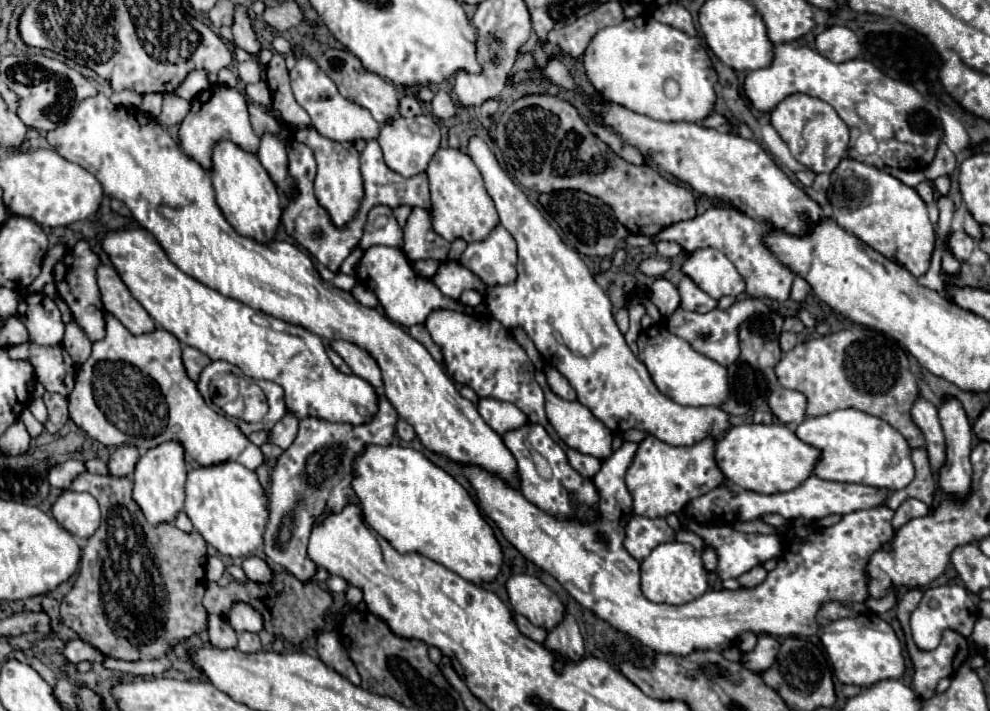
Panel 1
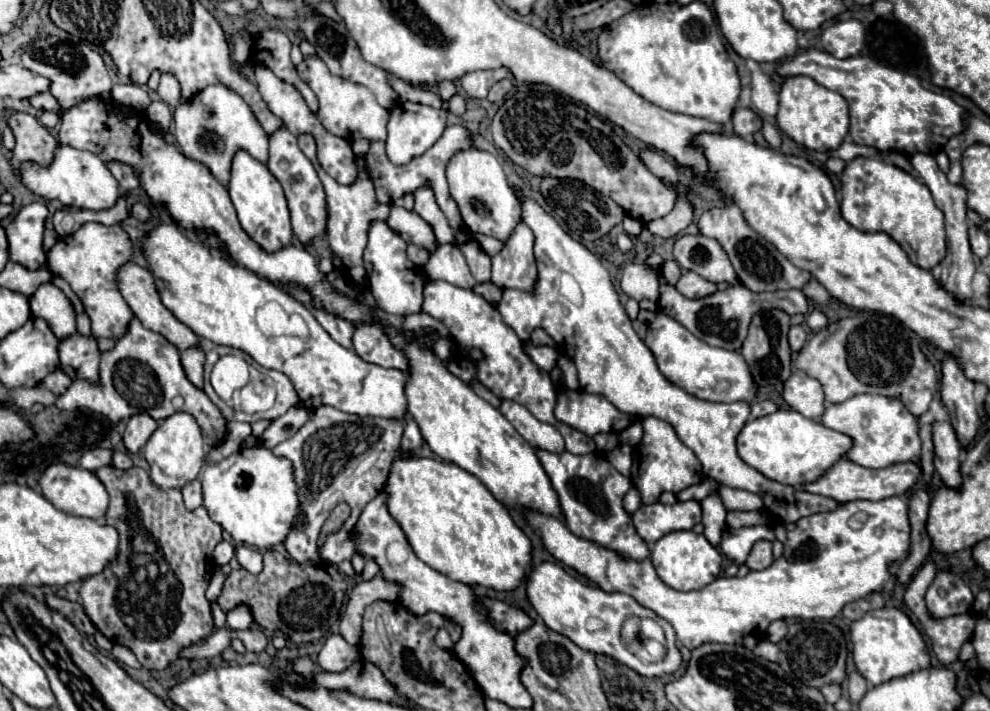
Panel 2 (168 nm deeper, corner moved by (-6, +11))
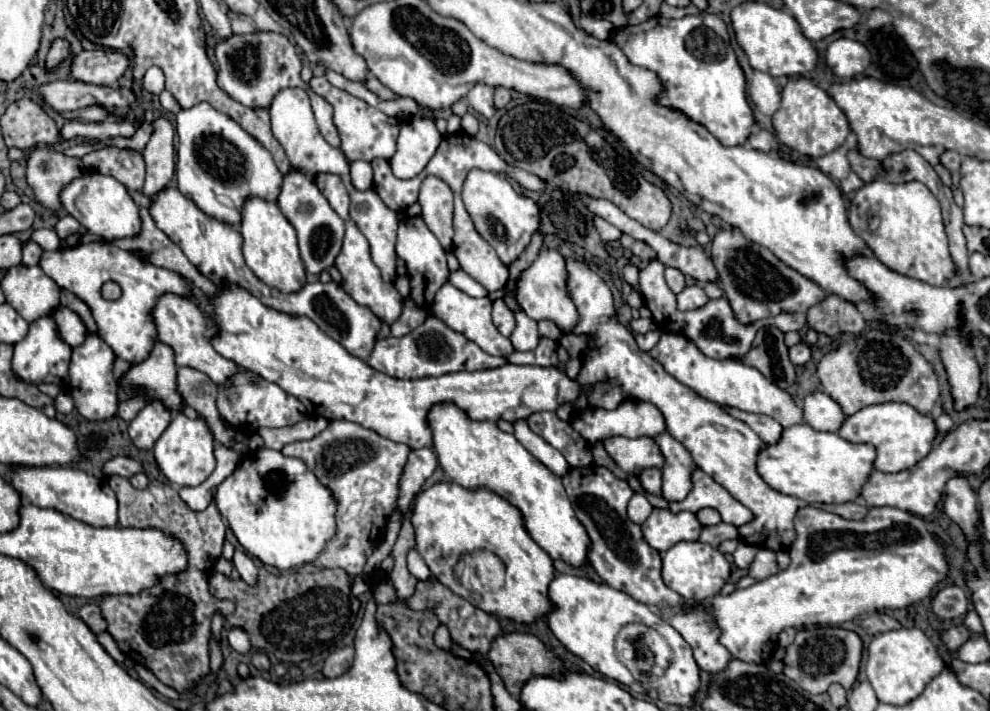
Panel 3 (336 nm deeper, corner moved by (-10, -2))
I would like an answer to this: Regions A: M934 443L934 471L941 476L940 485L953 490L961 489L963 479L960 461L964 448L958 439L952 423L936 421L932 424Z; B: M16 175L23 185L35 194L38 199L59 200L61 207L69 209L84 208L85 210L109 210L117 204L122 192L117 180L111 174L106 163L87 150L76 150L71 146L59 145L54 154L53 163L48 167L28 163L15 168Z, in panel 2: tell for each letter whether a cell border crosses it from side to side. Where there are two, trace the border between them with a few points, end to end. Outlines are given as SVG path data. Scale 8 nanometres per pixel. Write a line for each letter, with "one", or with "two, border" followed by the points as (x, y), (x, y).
A: one
B: one

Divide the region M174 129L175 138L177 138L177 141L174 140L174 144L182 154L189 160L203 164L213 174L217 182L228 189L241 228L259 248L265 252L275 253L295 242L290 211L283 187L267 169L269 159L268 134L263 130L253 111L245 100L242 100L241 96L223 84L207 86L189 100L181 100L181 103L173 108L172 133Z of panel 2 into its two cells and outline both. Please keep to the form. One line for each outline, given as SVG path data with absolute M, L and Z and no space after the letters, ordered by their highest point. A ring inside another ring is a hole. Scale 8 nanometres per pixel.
M223 84L207 86L189 100L181 100L181 103L173 108L172 133L174 129L175 138L177 138L174 144L182 154L189 160L203 164L217 182L226 189L231 179L232 160L239 150L244 150L254 160L267 165L268 134L263 130L245 100Z
M239 150L232 160L228 193L241 228L259 248L265 252L275 253L295 242L283 187L267 169L266 164L254 160L244 150Z

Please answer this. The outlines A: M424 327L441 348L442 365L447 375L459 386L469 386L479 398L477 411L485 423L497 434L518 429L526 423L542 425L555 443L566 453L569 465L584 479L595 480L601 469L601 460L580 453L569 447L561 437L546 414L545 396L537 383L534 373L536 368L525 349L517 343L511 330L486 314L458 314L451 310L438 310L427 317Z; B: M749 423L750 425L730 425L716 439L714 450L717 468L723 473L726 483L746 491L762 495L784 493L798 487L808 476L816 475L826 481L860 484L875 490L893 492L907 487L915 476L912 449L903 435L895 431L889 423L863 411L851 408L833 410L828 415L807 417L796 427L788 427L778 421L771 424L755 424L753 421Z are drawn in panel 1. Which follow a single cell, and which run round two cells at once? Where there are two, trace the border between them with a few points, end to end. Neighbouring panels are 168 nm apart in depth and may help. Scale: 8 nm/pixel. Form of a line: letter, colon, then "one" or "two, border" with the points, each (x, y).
A: two, border (480, 398), (482, 396), (491, 396), (499, 400), (512, 402), (523, 413), (528, 422)
B: two, border (793, 427), (793, 432), (801, 440), (814, 446), (819, 451), (812, 468), (812, 474)

